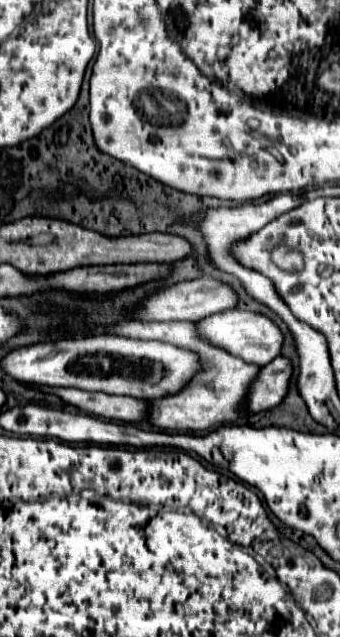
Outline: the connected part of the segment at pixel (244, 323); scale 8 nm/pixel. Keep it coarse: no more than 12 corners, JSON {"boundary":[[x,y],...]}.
{"boundary":[[224,310],[198,322],[214,346],[266,366],[284,334],[264,314]]}

